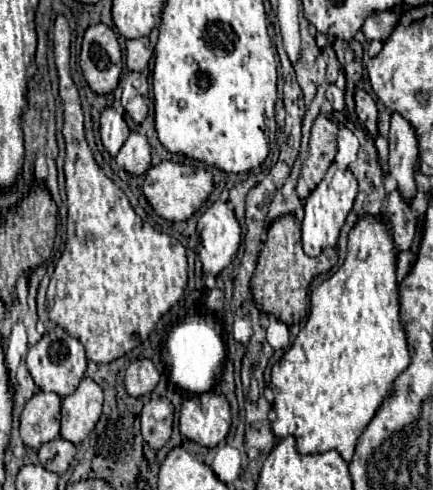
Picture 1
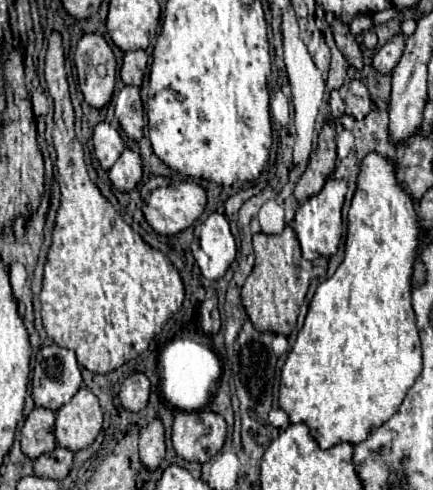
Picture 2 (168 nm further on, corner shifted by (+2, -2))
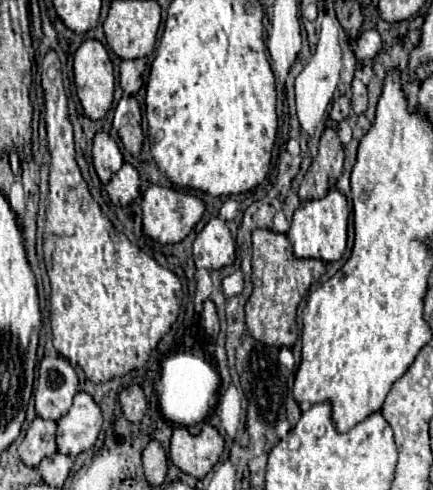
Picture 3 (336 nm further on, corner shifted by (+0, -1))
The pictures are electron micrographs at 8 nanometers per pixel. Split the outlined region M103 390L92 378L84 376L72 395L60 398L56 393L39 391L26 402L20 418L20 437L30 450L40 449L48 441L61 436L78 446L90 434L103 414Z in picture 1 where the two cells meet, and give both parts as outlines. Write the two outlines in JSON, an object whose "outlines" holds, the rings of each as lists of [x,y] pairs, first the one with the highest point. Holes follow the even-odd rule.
{"outlines":[[[[84,376],[72,395],[61,398],[59,436],[75,446],[86,443],[103,414],[103,398],[101,386]]],[[[39,391],[26,402],[20,418],[20,437],[30,450],[59,436],[61,398],[52,392]]]]}

